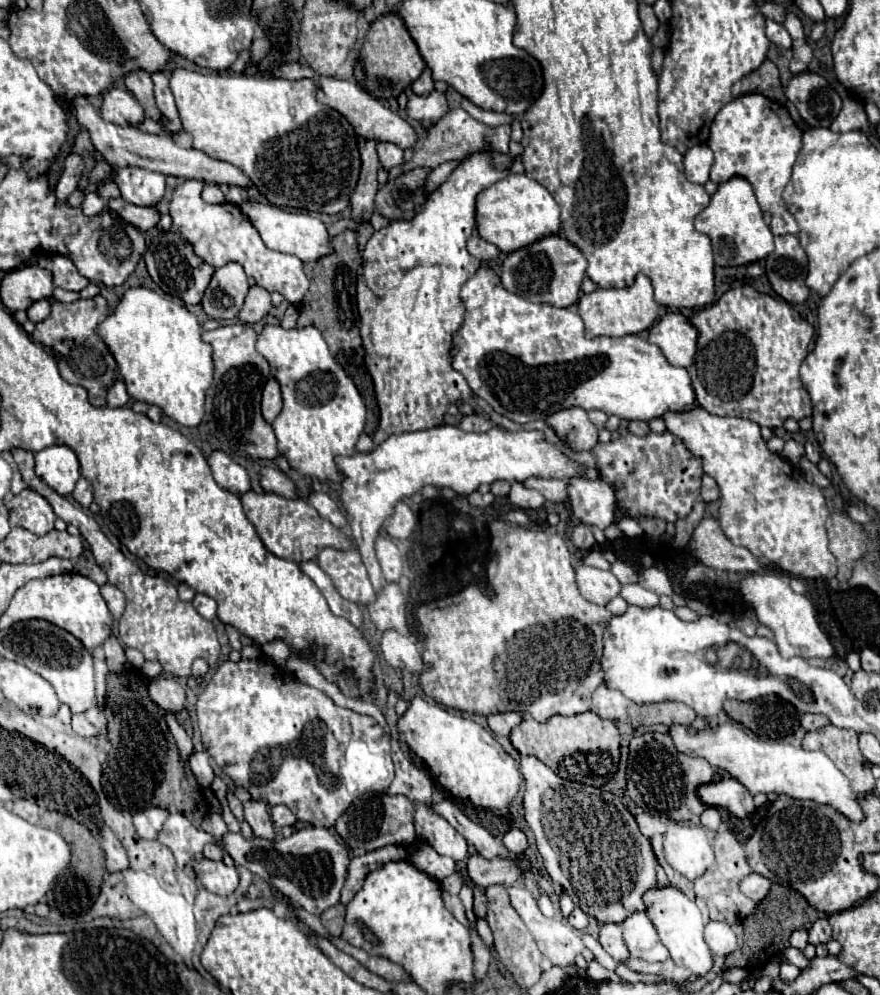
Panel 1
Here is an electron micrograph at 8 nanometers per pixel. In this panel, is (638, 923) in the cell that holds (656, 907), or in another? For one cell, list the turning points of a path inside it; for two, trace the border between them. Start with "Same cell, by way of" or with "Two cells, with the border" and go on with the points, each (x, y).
Two cells, with the border (645, 911), (645, 914), (651, 919), (661, 942), (669, 950), (670, 958)

